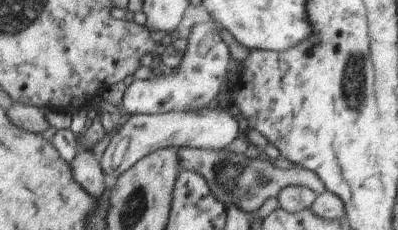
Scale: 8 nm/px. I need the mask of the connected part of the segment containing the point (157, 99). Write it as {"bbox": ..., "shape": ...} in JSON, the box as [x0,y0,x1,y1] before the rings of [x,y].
{"bbox":[122,21,234,115],"shape":[[[213,21],[196,23],[186,39],[186,49],[176,74],[161,75],[150,79],[132,78],[127,82],[122,99],[122,108],[132,115],[157,115],[166,111],[185,111],[210,106],[219,98],[225,78],[234,64],[228,49],[216,32]]]}

